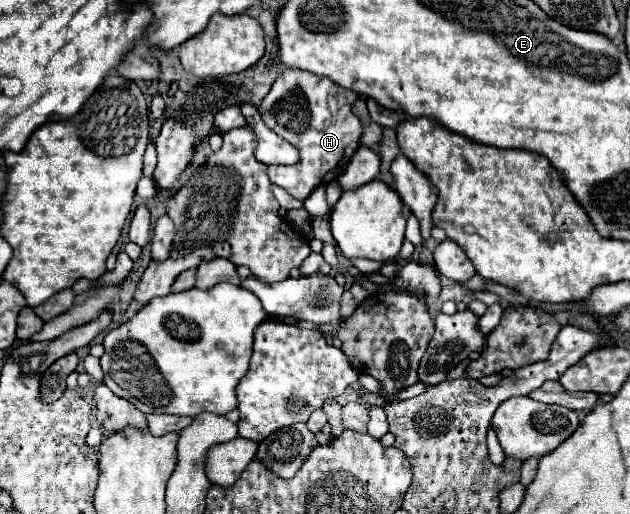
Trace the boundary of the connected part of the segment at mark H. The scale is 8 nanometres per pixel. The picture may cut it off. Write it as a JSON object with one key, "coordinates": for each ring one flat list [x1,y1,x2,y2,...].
{"coordinates":[[286,69,272,85,272,91,260,103,264,123,282,139,300,149,300,159,294,165,271,165,267,175,272,183,304,201,316,187,334,181,346,171,354,151,360,147,362,123,352,115,352,105,358,99,354,91,342,89,328,77,318,77,300,69]]}

